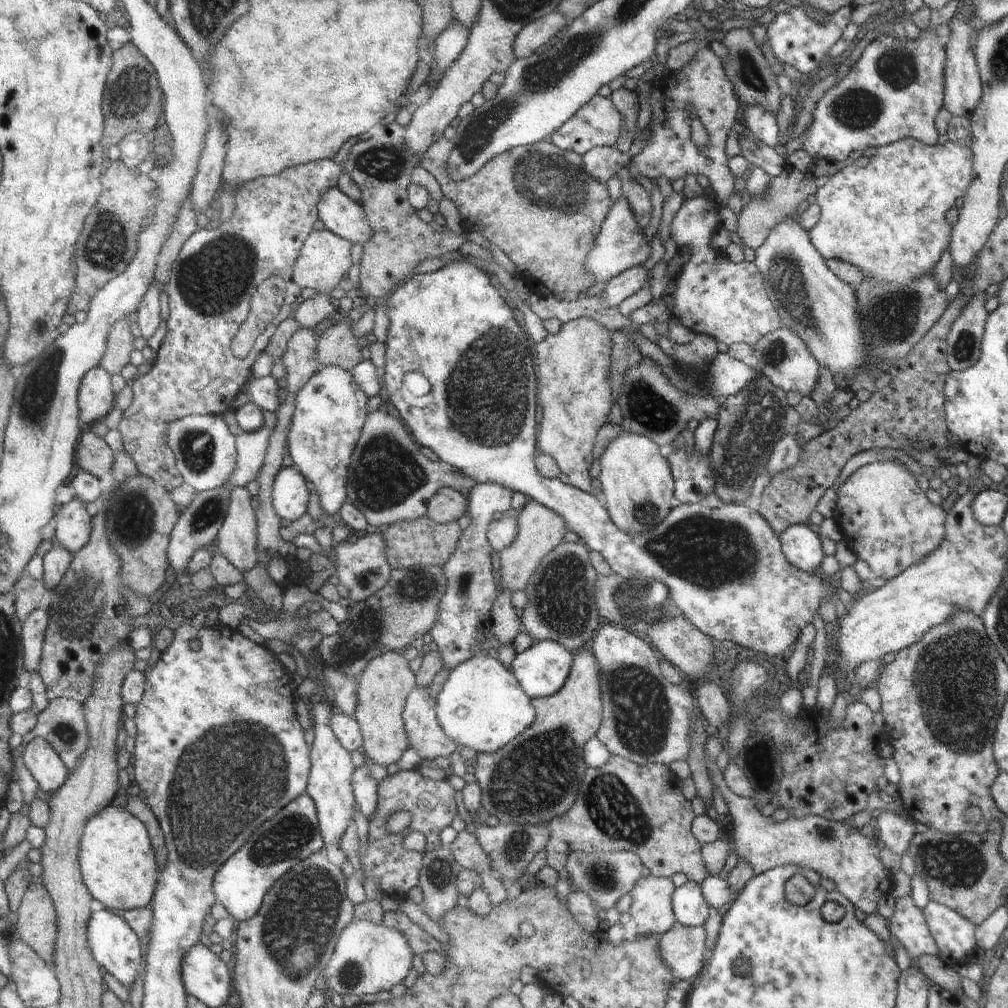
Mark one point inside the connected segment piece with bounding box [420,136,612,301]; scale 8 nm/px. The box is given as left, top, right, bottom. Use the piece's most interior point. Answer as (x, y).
(539, 204)

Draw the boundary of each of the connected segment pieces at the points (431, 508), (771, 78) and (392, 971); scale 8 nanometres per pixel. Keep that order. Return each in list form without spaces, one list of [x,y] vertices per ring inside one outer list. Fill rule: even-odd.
[[[450,487],[439,488],[426,502],[426,515],[440,524],[457,521],[466,510],[466,496]]]
[[[747,28],[732,29],[721,40],[726,46],[727,52],[721,63],[738,100],[745,103],[745,105],[762,105],[765,109],[775,114],[780,106],[781,90],[776,81],[776,74],[770,68],[764,53],[754,43],[752,32]]]
[[[356,919],[343,930],[335,945],[334,956],[324,970],[325,978],[322,986],[329,987],[339,995],[376,994],[382,990],[391,990],[402,982],[412,968],[413,952],[408,946],[407,938],[397,930],[377,925],[370,921]]]

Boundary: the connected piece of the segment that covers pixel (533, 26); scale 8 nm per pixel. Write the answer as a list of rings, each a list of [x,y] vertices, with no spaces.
[[[553,11],[528,25],[524,25],[522,32],[518,34],[514,42],[515,59],[528,58],[534,54],[540,46],[547,44],[556,32],[569,22],[563,14]]]

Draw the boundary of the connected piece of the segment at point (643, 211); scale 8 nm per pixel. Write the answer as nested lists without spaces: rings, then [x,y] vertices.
[[[627,166],[620,168],[617,174],[622,178],[622,193],[628,199],[638,226],[644,230],[649,224],[653,212],[650,195],[639,182],[637,183],[631,178]]]

